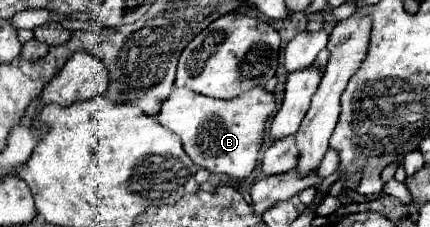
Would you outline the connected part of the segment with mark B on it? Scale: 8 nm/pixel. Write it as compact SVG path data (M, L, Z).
M256 86L246 94L230 100L208 98L190 88L174 88L160 106L158 122L166 124L168 130L180 136L184 152L194 160L196 166L208 172L226 174L232 180L244 180L256 168L258 152L264 142L266 122L274 108L274 92L266 90L264 86Z

